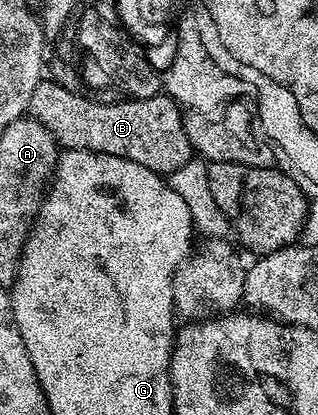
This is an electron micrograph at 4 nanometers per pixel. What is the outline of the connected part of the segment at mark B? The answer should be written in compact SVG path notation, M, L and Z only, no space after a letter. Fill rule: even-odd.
M42 80L29 101L28 113L34 120L45 125L58 147L119 156L123 160L135 160L162 176L173 174L195 157L193 145L185 131L182 107L164 93L159 92L154 98L135 98L124 100L125 102L92 102L91 99L84 98L83 95L76 94L68 88L68 85L56 80Z

